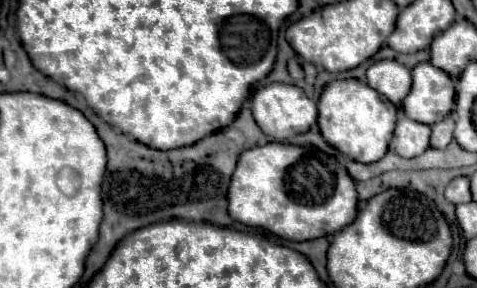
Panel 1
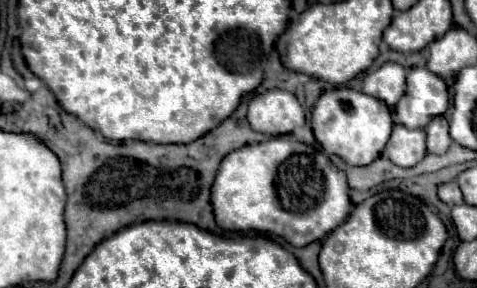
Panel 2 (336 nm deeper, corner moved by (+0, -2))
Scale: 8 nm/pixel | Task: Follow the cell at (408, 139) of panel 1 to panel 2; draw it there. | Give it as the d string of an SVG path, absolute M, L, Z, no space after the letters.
M396 124L384 148L384 154L396 166L416 166L426 156L426 132L410 130L406 126Z

